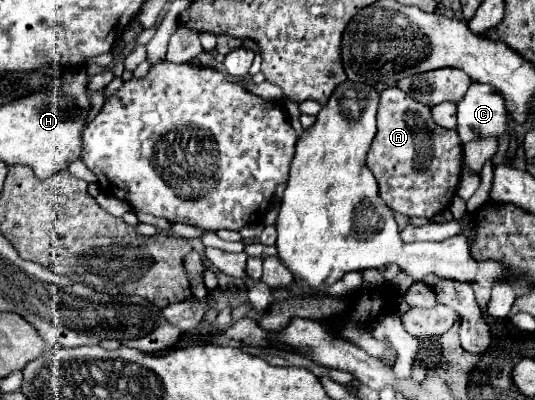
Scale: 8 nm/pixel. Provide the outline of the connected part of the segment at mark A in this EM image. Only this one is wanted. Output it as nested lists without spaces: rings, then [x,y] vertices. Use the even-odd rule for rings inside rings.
[[[396,86],[382,92],[378,108],[378,134],[368,152],[368,168],[378,180],[380,198],[392,212],[432,218],[434,214],[446,210],[456,196],[462,162],[462,140],[458,132],[438,126],[432,120],[432,108],[412,100]]]

